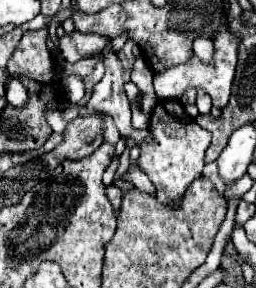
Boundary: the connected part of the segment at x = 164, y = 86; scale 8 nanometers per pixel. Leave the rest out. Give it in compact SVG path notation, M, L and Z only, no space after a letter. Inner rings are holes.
M228 26L220 28L216 38L214 38L214 46L216 46L216 54L214 54L214 64L202 64L196 56L180 66L168 68L162 74L154 76L154 88L156 88L156 96L160 100L172 100L172 98L180 98L188 88L202 88L204 92L210 94L212 104L216 108L224 108L230 100L230 88L232 88L232 80L234 80L234 70L236 70L236 54L238 54L238 38L230 32Z

